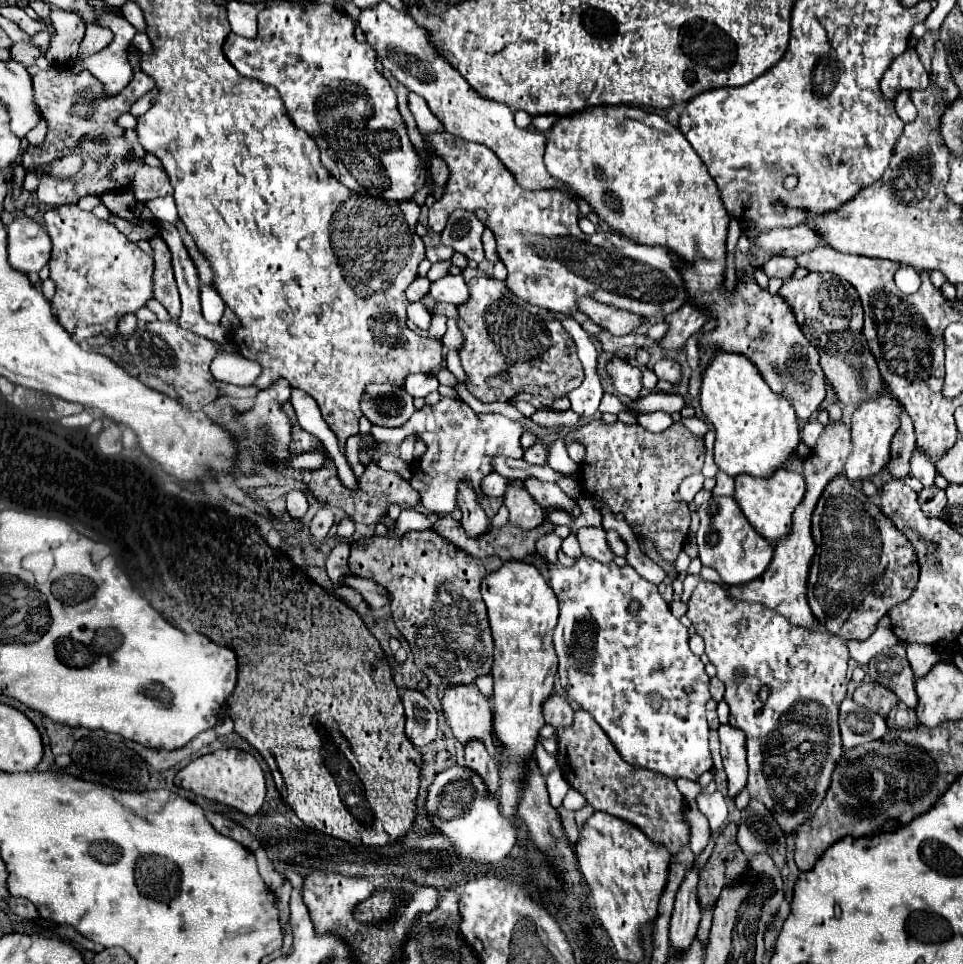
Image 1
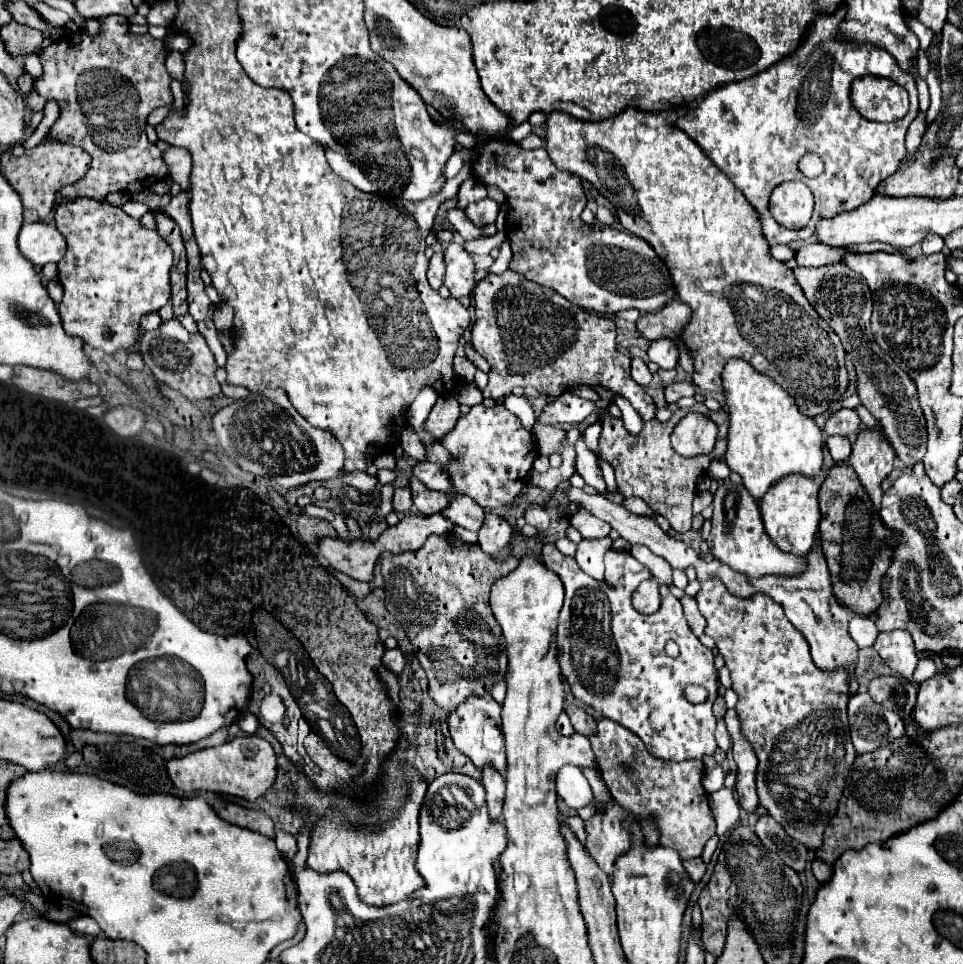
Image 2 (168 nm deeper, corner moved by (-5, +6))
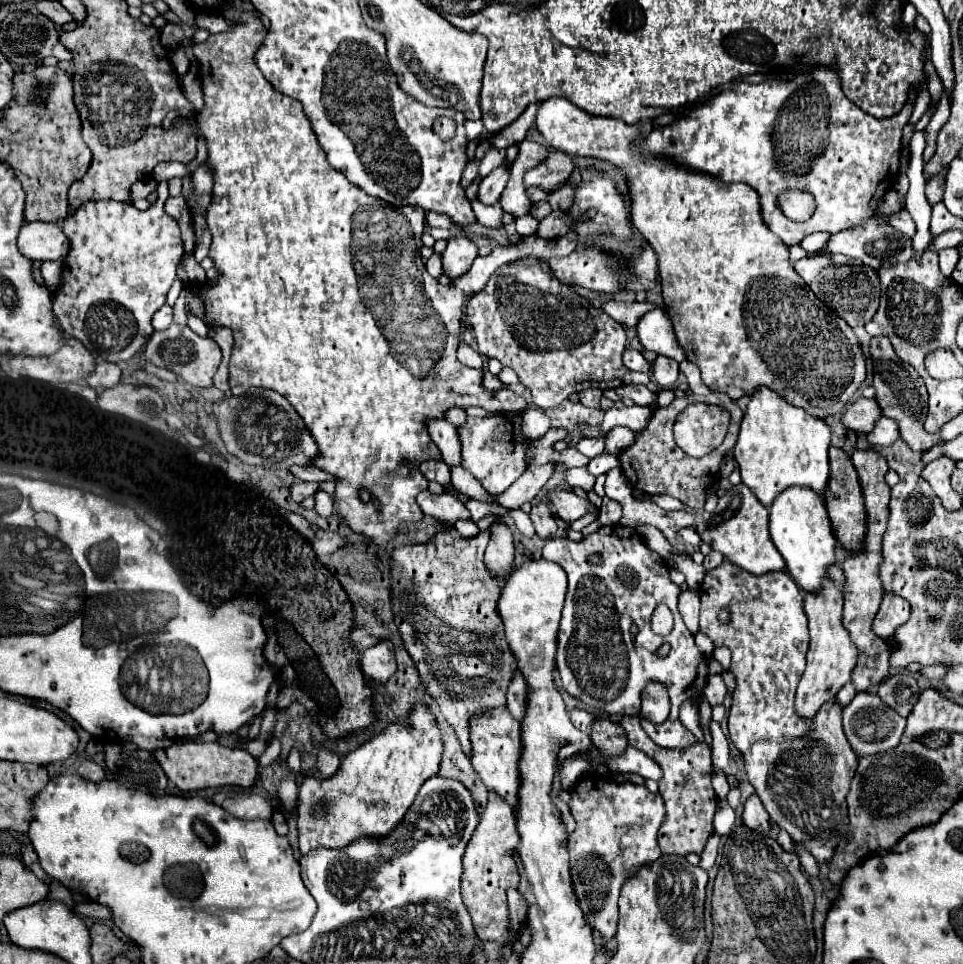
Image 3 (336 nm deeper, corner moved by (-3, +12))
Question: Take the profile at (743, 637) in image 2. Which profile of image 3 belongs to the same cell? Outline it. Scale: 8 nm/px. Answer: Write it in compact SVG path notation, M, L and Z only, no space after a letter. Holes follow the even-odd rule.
M725 559L719 567L705 573L701 589L699 625L701 631L713 641L713 645L725 645L733 653L729 671L735 675L737 685L729 711L729 737L745 759L749 783L755 787L771 819L781 829L785 829L793 841L801 843L819 863L829 863L829 859L833 859L833 851L849 833L849 813L845 797L857 769L857 755L853 755L853 749L843 733L843 709L837 701L825 703L817 715L817 721L813 723L805 723L803 719L799 719L793 707L795 689L805 671L805 653L809 647L803 591L785 571L753 575ZM721 607L727 607L731 611L729 625L723 625L717 619L717 611Z

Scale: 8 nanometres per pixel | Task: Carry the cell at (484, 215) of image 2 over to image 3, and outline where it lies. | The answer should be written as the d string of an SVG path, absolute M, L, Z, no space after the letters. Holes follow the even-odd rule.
M503 161L497 169L493 169L479 185L479 195L477 197L481 199L481 203L491 205L491 203L499 201L505 185L509 181L509 175L511 175L511 163L509 161Z

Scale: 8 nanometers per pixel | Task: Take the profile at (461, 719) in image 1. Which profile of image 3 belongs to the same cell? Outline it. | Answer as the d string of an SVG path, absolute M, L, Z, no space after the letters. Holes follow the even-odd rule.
M505 707L493 709L491 713L483 713L471 721L471 745L473 745L473 769L481 777L483 785L489 791L495 791L501 799L505 799L513 811L517 807L517 791L521 785L519 759L521 759L521 733L519 723L511 717Z

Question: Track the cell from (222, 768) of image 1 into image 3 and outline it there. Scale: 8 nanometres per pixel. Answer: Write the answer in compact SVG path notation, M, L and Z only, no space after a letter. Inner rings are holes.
M175 743L177 747L157 749L153 757L165 771L165 775L181 789L181 791L199 791L207 787L251 787L257 777L257 761L243 749L223 747L219 743Z

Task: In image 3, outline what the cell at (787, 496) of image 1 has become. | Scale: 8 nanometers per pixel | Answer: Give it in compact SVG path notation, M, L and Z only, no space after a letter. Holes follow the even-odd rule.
M809 487L785 489L769 507L769 531L797 587L805 593L817 593L823 581L831 579L827 569L837 563L835 549L839 545L827 515L825 501L815 491L809 491Z

